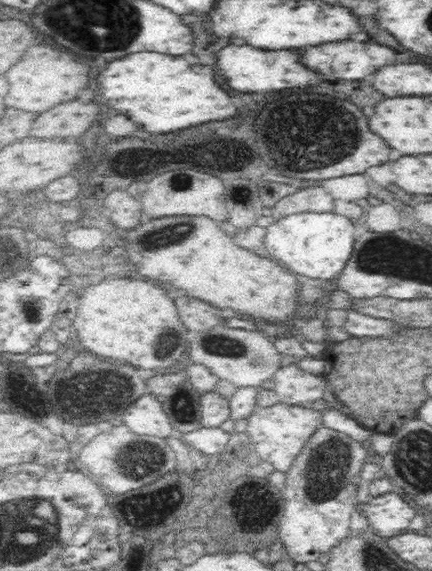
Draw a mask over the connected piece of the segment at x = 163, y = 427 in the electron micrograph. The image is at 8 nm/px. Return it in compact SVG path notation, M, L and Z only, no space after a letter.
M146 392L137 402L132 402L125 410L123 418L135 434L167 438L172 433L172 424L161 401L151 392Z

